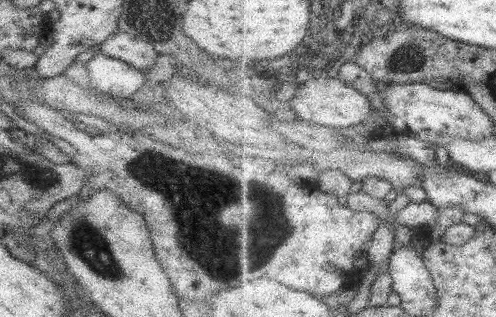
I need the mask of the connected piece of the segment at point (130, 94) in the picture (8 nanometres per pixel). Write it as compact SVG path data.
M95 50L86 66L89 70L91 91L102 91L113 97L136 99L141 90L146 90L149 72L136 69L105 53Z

